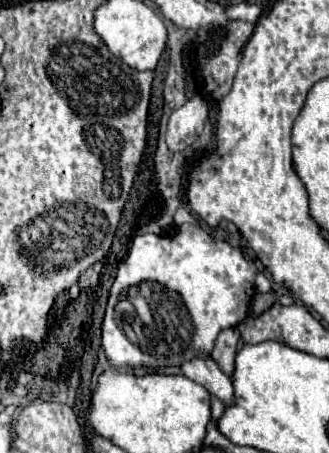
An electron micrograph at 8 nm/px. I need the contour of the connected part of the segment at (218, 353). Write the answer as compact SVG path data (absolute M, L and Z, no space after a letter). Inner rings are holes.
M228 328L224 332L220 332L220 336L216 338L214 350L212 350L212 358L214 362L222 368L222 372L226 372L226 376L232 378L234 374L234 358L236 358L236 346L240 340L240 332L236 328Z

